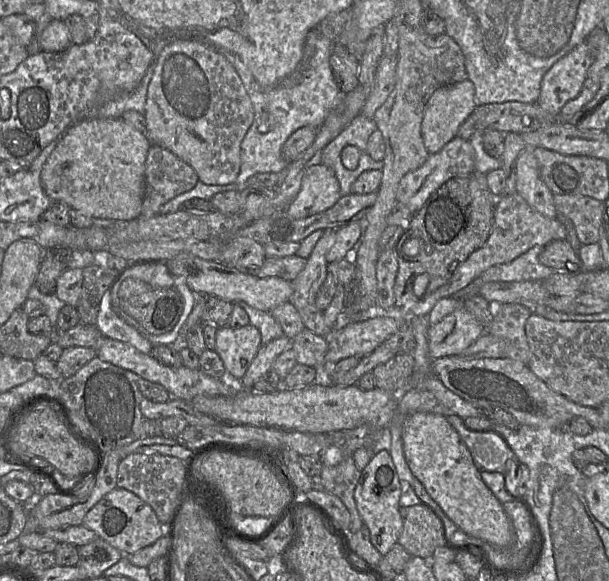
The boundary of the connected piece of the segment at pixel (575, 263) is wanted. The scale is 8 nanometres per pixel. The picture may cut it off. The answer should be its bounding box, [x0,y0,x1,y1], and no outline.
[539,240,584,274]

